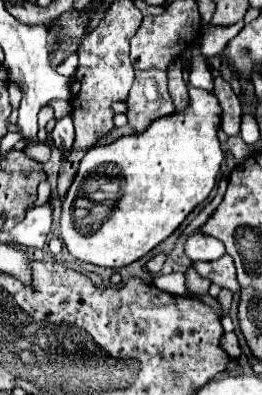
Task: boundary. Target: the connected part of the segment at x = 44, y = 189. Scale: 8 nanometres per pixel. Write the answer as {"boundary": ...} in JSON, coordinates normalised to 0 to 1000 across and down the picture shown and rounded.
{"boundary":[[[172,458],[168,463],[153,463],[141,476],[141,506],[130,516],[122,516],[115,524],[107,524],[103,534],[126,529],[137,522],[156,522],[172,516],[191,499],[191,468],[183,458]]]}

